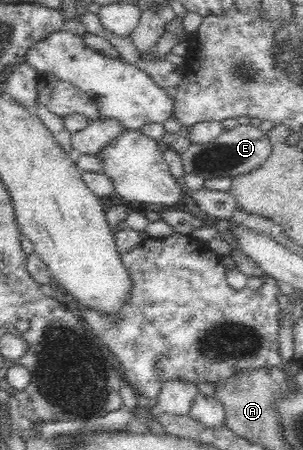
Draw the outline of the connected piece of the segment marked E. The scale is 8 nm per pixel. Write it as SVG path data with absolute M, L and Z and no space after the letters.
M251 123L239 124L236 127L225 130L218 138L207 144L190 144L188 150L181 154L181 163L186 174L196 174L200 178L211 179L214 177L228 176L234 178L240 174L248 174L256 170L272 152L272 146L268 135Z

